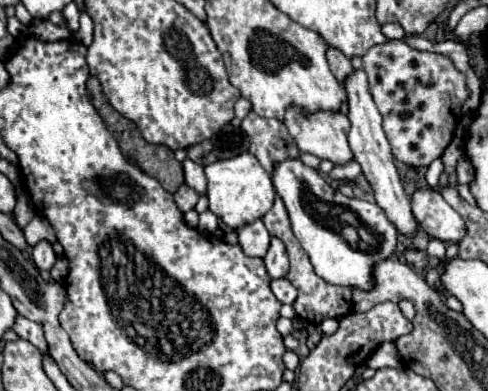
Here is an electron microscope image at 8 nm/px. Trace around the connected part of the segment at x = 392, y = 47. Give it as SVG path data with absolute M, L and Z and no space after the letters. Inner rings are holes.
M403 39L373 45L363 55L363 69L369 77L369 93L373 93L373 101L377 101L383 117L393 157L409 167L429 167L451 143L461 105L469 99L465 73L447 55L417 51Z

